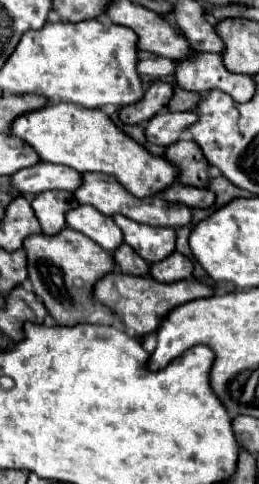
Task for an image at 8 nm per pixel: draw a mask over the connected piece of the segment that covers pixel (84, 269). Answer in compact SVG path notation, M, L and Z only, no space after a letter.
M63 228L55 236L31 234L25 238L23 248L27 252L27 272L33 292L43 300L47 312L55 318L57 324L77 324L77 322L89 322L89 324L95 322L107 326L117 324L113 312L91 298L93 284L115 268L111 254L103 252L99 244L87 240L87 236L71 228Z

